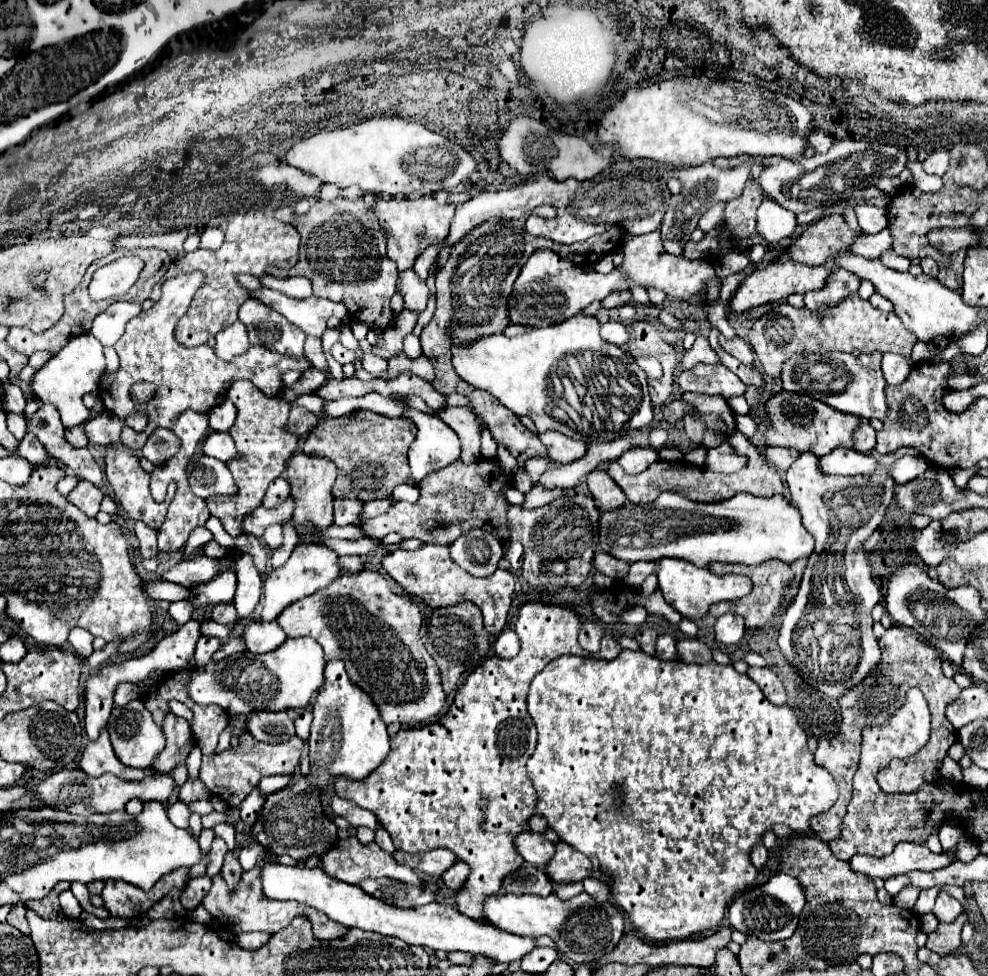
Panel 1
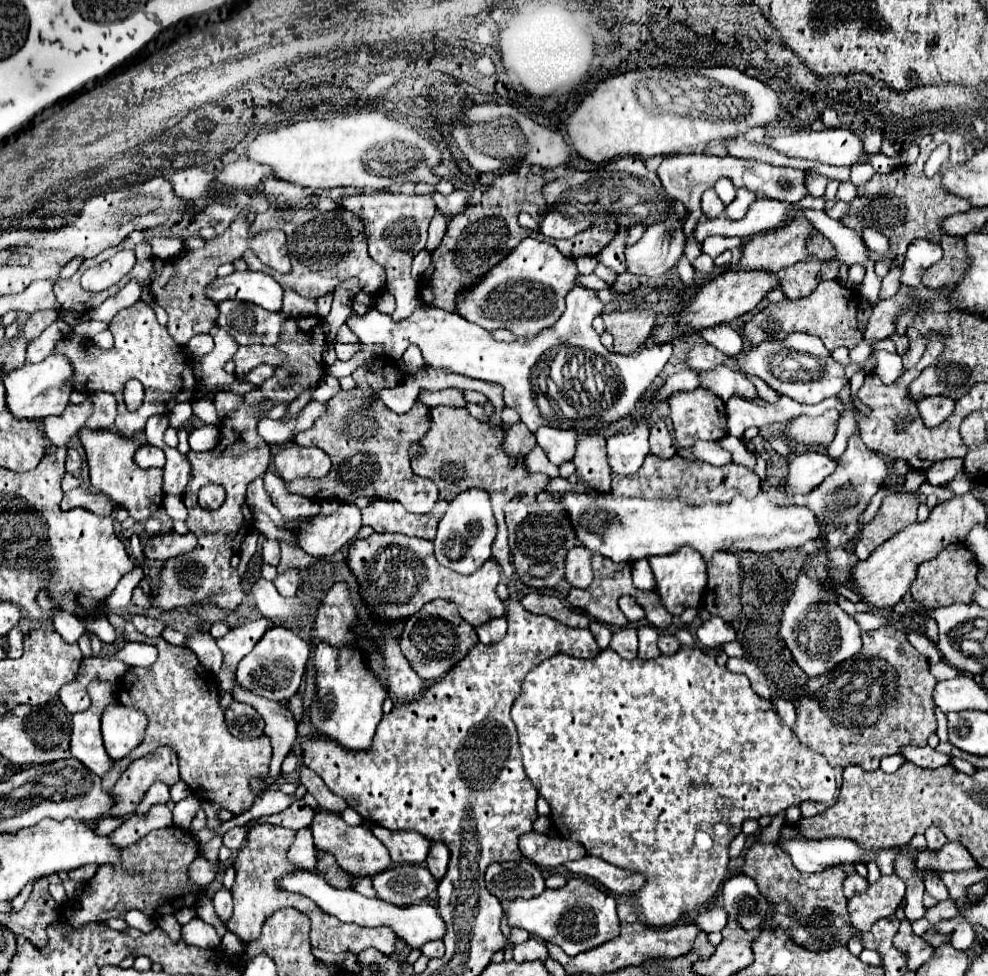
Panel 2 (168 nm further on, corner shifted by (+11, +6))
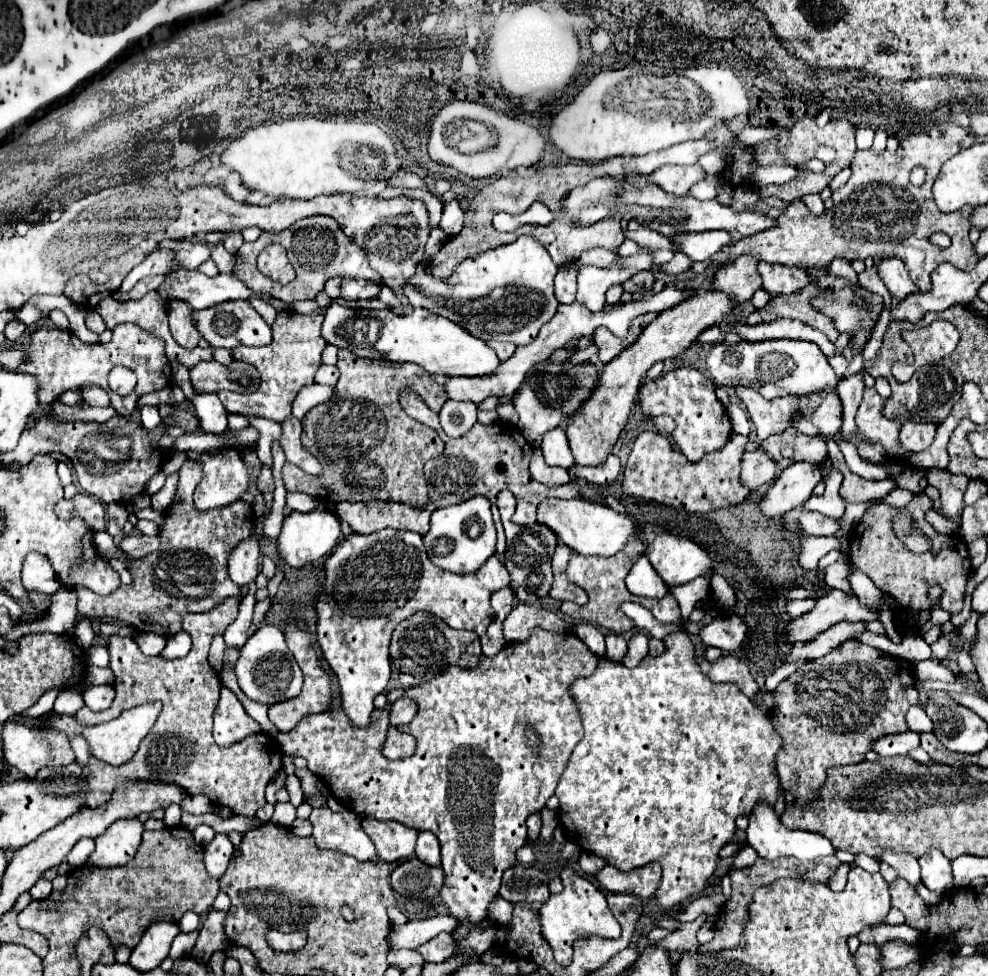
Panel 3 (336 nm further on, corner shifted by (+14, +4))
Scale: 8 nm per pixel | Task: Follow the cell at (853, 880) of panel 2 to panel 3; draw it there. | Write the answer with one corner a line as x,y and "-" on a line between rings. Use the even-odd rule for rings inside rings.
842,863
842,865
836,869
836,873
832,875
832,879
828,881
828,887
830,887
832,891
842,891
842,889
846,887
846,875
848,875
848,871
850,871
850,865
848,865
848,863

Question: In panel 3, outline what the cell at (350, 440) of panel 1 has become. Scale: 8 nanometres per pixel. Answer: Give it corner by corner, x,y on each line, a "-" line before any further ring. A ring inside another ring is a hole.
348,349
338,351
340,379
334,395
316,405
302,419
302,445
322,463
320,475
310,475
286,462
282,477
286,491
300,491
324,501
324,491
332,501
396,501
406,505
426,503
426,477
422,467
428,459
442,453
444,443
424,423
406,415
400,407
400,389
414,389
435,413
448,395
428,371
412,363
390,363
356,359

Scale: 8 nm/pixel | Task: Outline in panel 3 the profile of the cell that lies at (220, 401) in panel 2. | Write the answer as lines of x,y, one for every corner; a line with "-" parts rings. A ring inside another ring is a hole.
320,291
314,301
318,303
320,311
316,313
306,313
300,315
296,311
280,311
276,315
276,321
272,323
272,343
266,347
236,347
232,349
232,359
250,363
256,367
259,374
263,374
260,387
256,393
232,393
232,391
220,391
218,397
222,405
226,407
228,413
238,413
238,415
256,415
264,419
272,419
282,423
286,417
290,417
292,401
296,393
314,383
314,373
322,365
320,353
326,347
326,341
320,335
320,327
326,315
326,309
330,307
330,297
326,291

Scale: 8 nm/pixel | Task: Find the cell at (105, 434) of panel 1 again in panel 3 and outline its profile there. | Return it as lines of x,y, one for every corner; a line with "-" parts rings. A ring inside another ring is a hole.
84,383
82,385
82,399
84,399
86,405
98,405
98,407
108,407
110,405
108,393
94,383

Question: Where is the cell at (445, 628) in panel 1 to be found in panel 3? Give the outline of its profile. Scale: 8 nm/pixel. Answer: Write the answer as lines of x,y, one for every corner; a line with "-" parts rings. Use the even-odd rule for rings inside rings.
426,611
414,613
412,617
404,619
392,633
390,659
394,661
394,665
400,673
410,673
420,683
442,675
442,671
448,665
474,669
474,667
478,667
480,657
482,657
482,651
480,651
478,635
474,635
470,631
452,629
442,619
438,619
436,615
426,613

